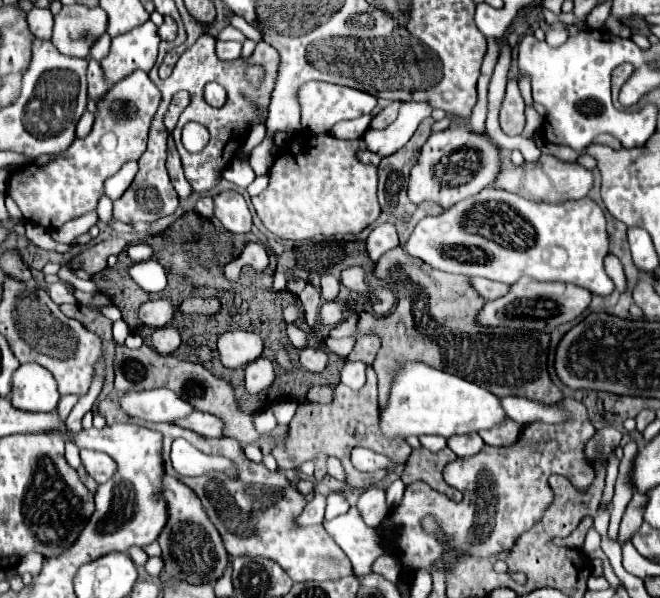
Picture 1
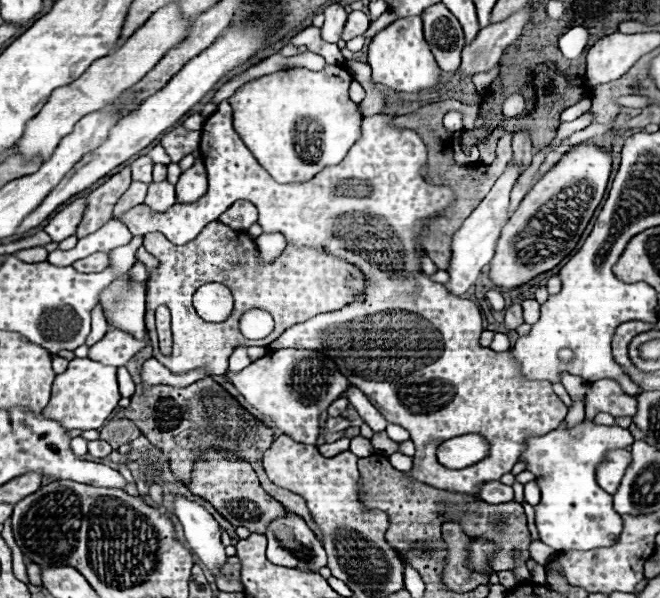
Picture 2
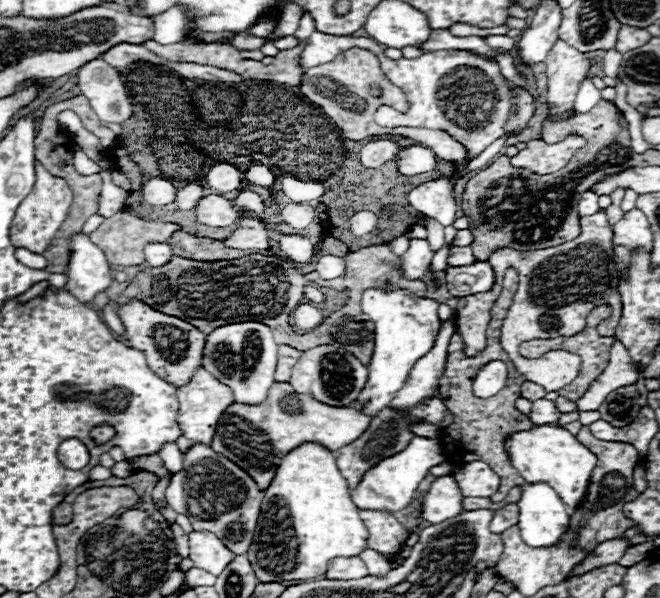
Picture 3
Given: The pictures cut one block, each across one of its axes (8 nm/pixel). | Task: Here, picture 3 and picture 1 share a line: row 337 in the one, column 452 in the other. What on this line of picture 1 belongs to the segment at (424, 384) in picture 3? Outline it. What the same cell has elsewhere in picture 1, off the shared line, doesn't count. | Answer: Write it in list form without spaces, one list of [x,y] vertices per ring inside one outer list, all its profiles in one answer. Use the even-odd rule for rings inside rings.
[[[468,434],[468,436],[454,436],[448,440],[448,448],[458,456],[458,458],[470,458],[478,452],[482,452],[484,440],[478,434]]]

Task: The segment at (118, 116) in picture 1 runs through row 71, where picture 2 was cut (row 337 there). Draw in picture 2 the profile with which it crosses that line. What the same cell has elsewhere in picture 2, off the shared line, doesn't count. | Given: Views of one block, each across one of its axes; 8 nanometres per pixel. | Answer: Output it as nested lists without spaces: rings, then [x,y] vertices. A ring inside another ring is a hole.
[[[128,276],[114,280],[102,294],[100,304],[106,318],[120,330],[142,338],[146,332],[144,312],[146,312],[146,288],[144,284],[128,282]]]

